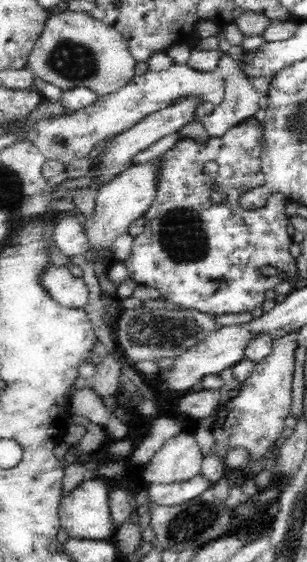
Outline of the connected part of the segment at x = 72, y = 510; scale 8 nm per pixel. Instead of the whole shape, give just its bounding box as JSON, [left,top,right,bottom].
[59,476,116,540]

